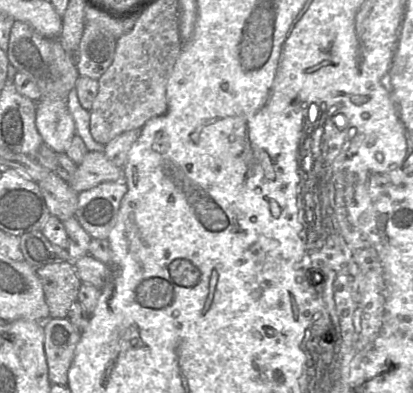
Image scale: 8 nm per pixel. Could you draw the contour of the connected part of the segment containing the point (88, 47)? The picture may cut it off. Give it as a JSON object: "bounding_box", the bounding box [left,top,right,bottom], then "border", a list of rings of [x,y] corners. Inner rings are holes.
{"bounding_box":[77,22,117,80],"border":[[[85,22],[83,36],[77,51],[77,69],[80,75],[96,80],[111,66],[117,39],[97,22]]]}

